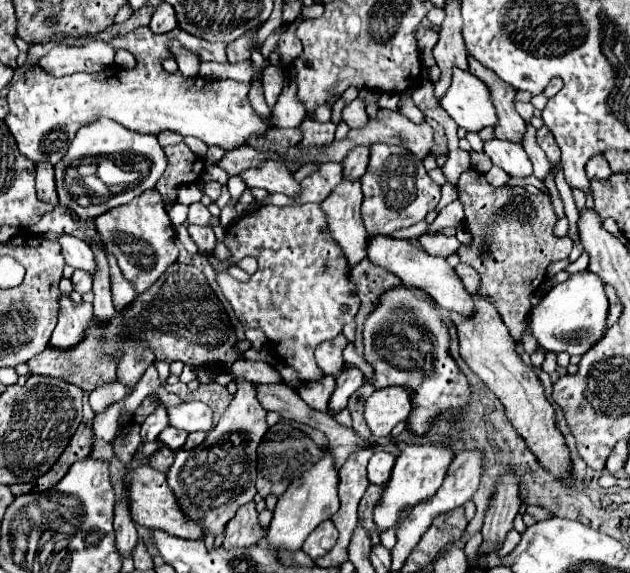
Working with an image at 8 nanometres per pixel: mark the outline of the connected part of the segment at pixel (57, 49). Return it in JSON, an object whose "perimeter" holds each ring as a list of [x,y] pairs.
{"perimeter":[[[89,40],[81,46],[55,44],[49,54],[39,58],[37,64],[57,76],[67,76],[75,72],[101,72],[113,64],[115,50],[105,40]]]}

